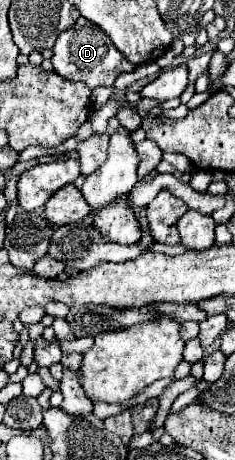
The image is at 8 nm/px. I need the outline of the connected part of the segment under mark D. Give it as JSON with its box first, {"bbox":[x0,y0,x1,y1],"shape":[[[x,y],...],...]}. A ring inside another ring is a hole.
{"bbox":[52,17,136,89],"shape":[[[80,17],[68,31],[64,31],[58,41],[54,43],[54,55],[52,55],[52,65],[54,71],[58,75],[62,75],[68,81],[82,81],[86,83],[90,89],[98,87],[98,85],[112,85],[114,79],[120,73],[132,73],[136,71],[136,65],[128,63],[126,57],[114,47],[114,43],[110,41],[110,37],[94,23],[90,23],[88,19]]]}

